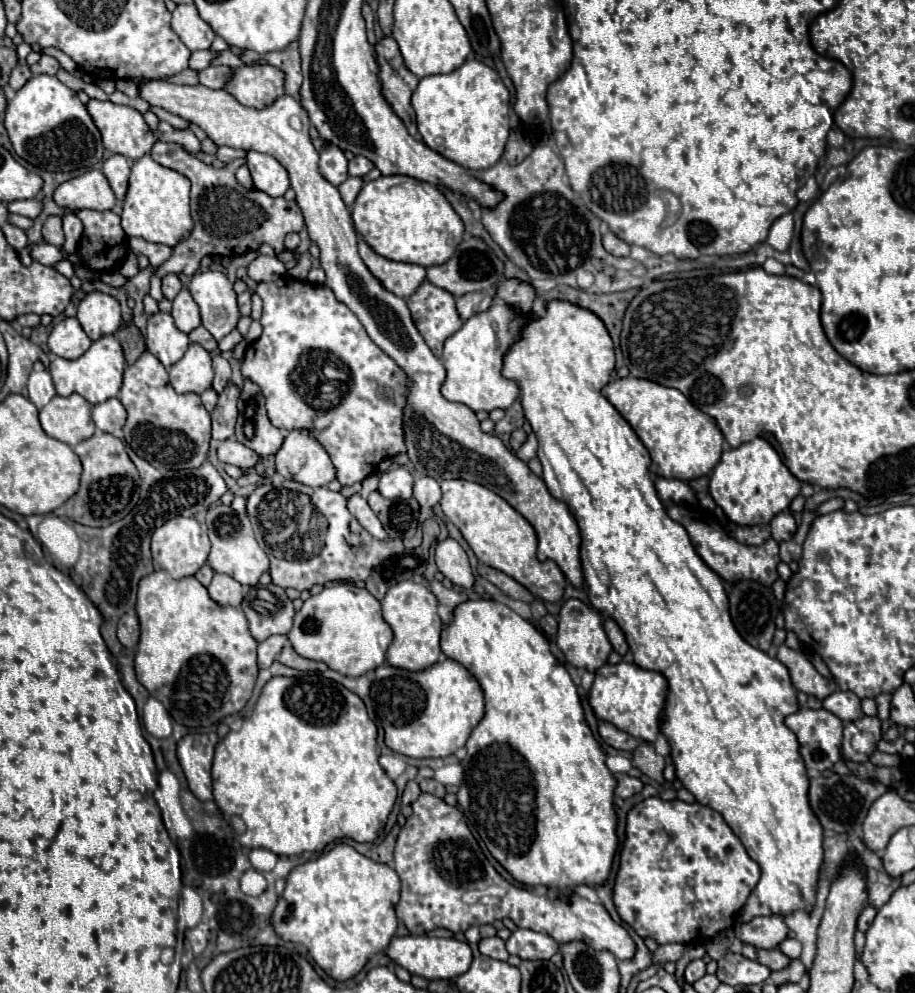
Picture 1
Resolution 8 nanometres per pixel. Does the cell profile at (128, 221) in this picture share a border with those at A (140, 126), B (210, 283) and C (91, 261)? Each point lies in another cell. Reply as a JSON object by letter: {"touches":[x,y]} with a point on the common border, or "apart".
{"A":{"touches":[141,156]},"B":"apart","C":{"touches":[122,227]}}

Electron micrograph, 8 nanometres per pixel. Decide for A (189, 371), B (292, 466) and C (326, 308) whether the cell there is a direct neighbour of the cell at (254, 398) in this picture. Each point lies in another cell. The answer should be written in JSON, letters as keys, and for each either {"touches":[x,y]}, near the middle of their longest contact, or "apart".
{"A":"apart","B":{"touches":[281,444]},"C":{"touches":[264,405]}}

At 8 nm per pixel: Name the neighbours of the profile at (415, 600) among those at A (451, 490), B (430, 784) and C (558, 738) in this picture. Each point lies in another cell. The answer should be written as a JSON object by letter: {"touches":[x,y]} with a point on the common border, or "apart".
{"A":"apart","B":"apart","C":{"touches":[440,641]}}

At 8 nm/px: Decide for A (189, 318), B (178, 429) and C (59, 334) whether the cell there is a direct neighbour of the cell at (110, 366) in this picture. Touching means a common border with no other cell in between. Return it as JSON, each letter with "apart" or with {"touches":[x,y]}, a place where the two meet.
{"A":"apart","B":{"touches":[122,380]},"C":{"touches":[76,357]}}

